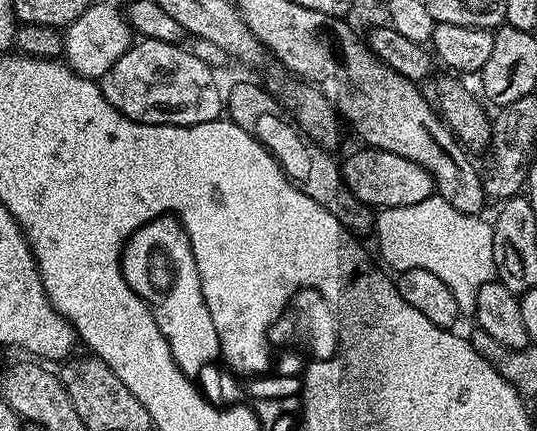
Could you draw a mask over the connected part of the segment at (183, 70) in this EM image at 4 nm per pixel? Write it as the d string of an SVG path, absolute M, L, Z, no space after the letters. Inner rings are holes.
M142 39L131 45L124 57L102 75L100 86L110 104L132 121L191 127L223 114L224 95L218 92L214 75L212 68L185 46Z

